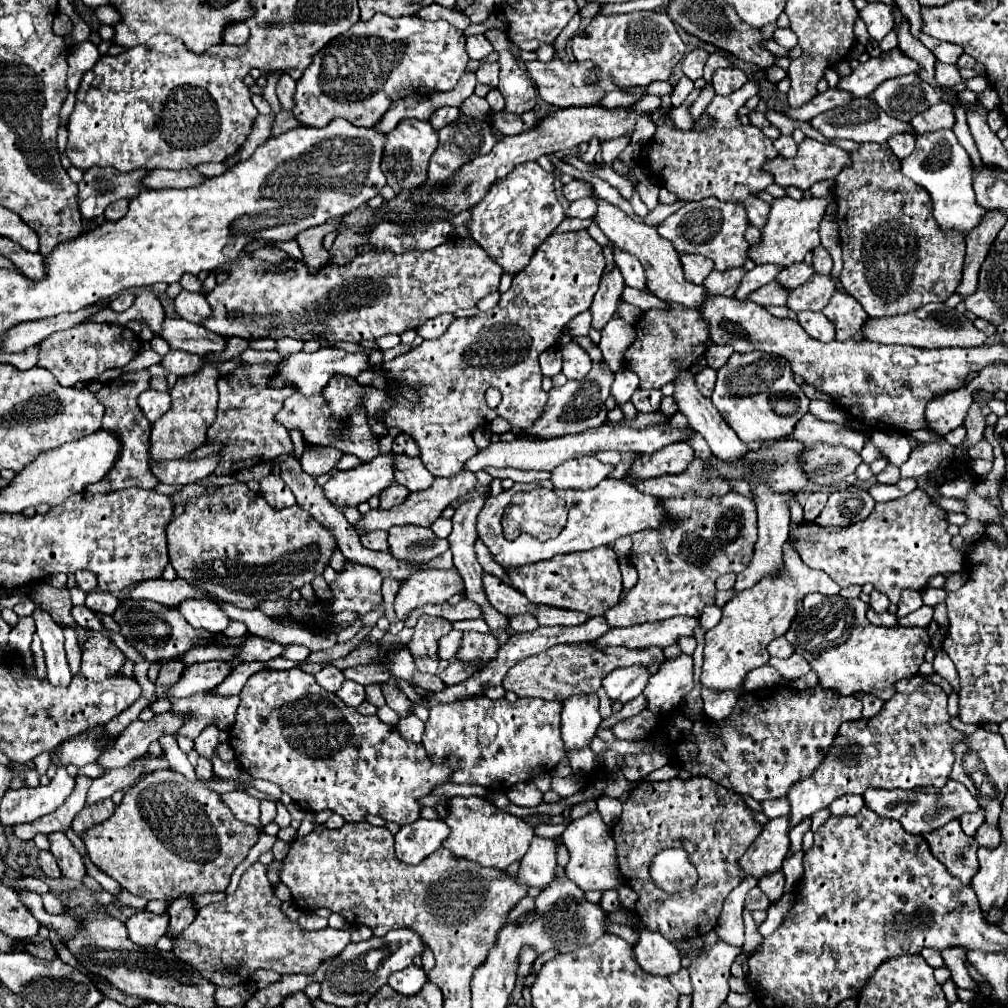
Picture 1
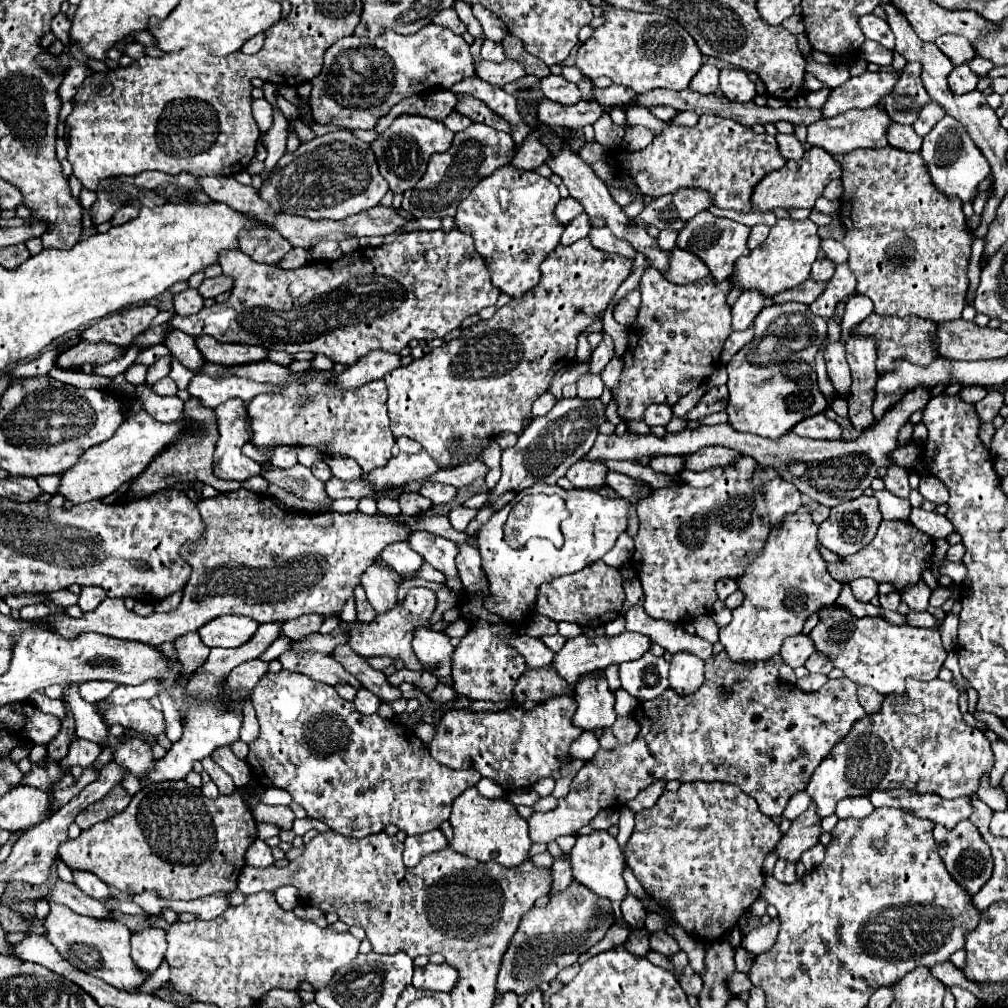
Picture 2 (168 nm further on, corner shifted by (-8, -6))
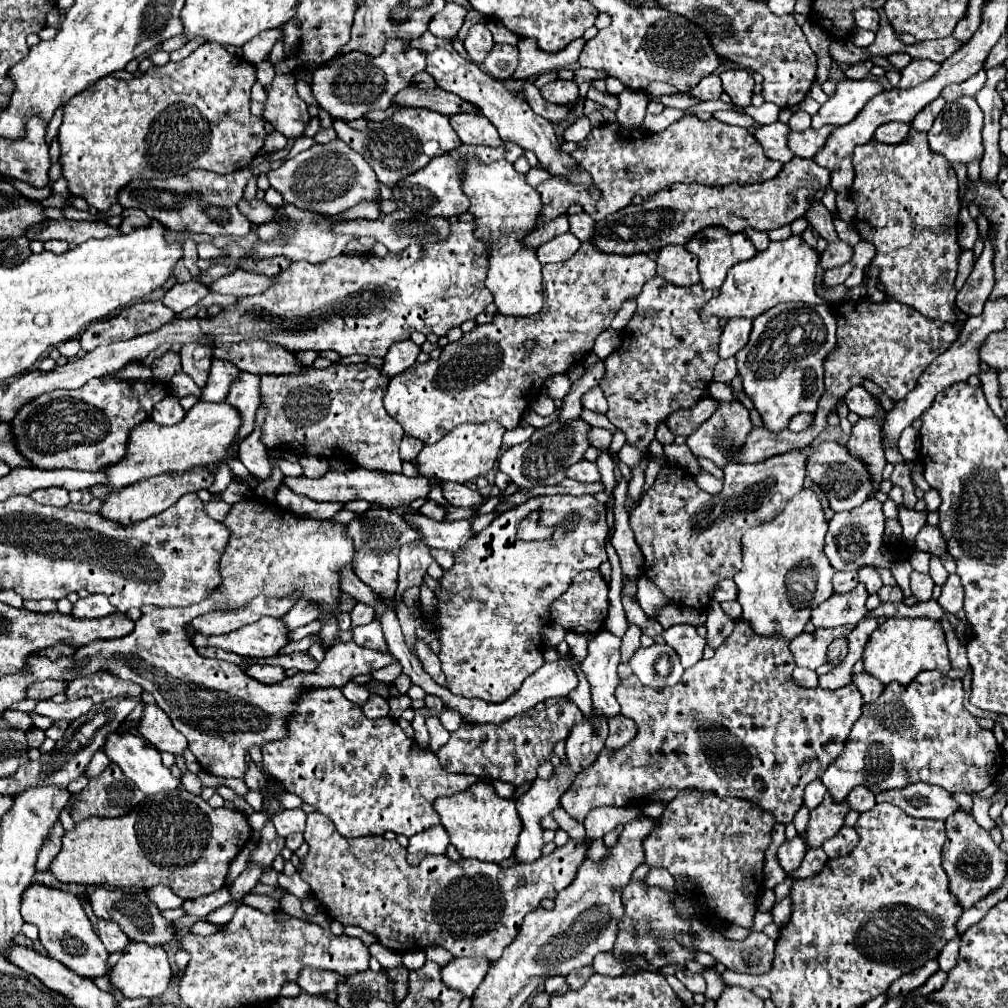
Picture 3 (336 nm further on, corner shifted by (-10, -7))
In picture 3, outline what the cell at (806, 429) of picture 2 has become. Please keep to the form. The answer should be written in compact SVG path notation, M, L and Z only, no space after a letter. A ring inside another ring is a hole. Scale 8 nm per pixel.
M798 413L792 419L792 425L788 425L788 429L794 431L794 433L800 433L800 431L806 431L812 423L814 423L814 415L812 413Z

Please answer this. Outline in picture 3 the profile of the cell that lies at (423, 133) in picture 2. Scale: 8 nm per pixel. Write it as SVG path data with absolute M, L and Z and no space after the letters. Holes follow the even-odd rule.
M402 107L390 119L382 123L370 123L364 131L354 131L344 121L336 121L332 127L342 141L346 141L352 149L360 151L360 155L372 165L378 179L390 189L394 189L400 179L428 165L430 159L434 159L436 155L444 155L462 143L456 137L448 117L430 109L414 107Z

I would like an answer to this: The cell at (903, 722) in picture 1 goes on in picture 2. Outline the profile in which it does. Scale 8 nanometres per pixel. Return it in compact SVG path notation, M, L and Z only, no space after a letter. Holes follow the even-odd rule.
M908 680L908 690L902 696L884 696L880 712L868 714L854 724L848 736L832 748L830 756L818 766L806 792L818 806L818 816L830 816L836 810L836 804L848 796L870 796L874 790L892 790L908 788L914 792L930 792L942 798L974 796L980 788L980 778L988 774L994 766L994 754L990 750L990 740L982 730L970 728L960 710L958 710L960 692L954 682L944 680Z

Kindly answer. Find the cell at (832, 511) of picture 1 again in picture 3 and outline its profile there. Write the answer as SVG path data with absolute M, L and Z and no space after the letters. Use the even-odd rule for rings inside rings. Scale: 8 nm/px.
M874 497L866 499L862 505L854 507L852 511L834 513L834 517L828 521L828 533L826 533L826 545L824 553L830 559L832 567L836 571L844 569L858 569L862 565L876 565L880 567L880 545L884 537L884 515L882 515L882 503Z

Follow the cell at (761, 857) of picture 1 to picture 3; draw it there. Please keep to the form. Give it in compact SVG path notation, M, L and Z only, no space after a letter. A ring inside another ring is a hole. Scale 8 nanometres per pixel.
M826 793L824 801L814 811L810 811L808 827L806 827L804 835L800 835L802 841L806 843L806 847L810 847L810 849L822 847L822 843L826 839L834 837L840 831L846 813L848 813L848 805L846 803L834 805L834 801Z

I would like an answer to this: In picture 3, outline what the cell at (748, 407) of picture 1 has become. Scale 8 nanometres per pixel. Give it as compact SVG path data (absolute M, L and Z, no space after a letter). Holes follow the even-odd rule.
M774 305L754 319L748 345L736 353L738 375L742 377L744 393L754 403L762 417L764 429L780 433L798 413L816 413L824 395L824 357L836 345L836 315L828 305Z

